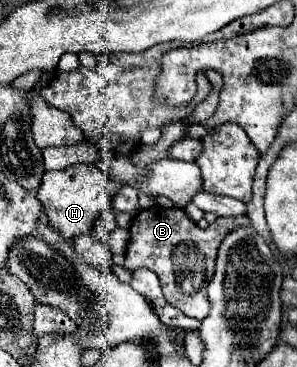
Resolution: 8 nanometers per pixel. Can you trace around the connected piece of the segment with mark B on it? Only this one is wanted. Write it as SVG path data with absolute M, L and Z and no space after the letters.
M151 206L147 210L141 210L137 218L129 224L129 244L125 248L125 262L123 268L129 272L135 272L137 268L149 268L151 272L157 272L161 280L161 290L165 300L181 310L183 314L203 320L209 314L209 300L205 296L205 288L209 286L209 280L213 278L215 258L221 242L225 240L227 232L233 232L241 226L249 226L247 216L235 216L235 218L217 218L209 228L201 230L185 210L181 208L163 208L163 206Z

